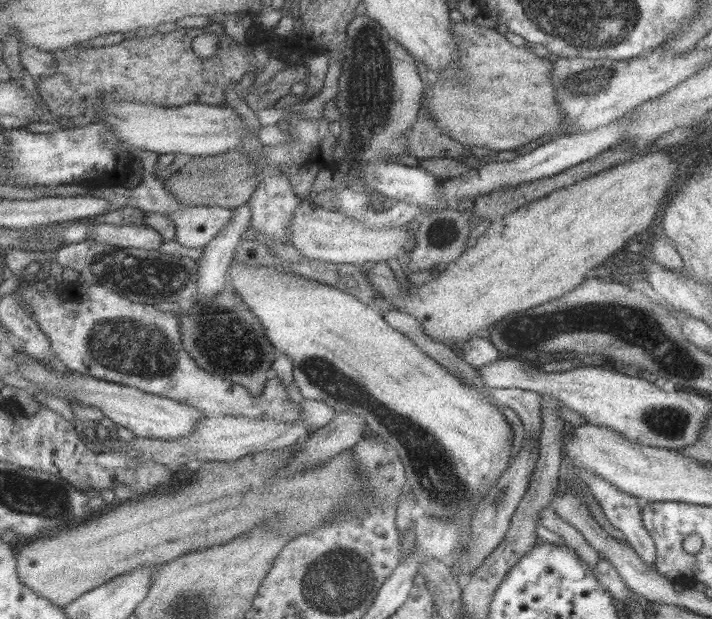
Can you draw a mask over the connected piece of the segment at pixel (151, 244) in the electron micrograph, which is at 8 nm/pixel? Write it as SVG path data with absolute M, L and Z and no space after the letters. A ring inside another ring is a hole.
M103 223L95 224L93 234L87 238L87 241L111 243L123 248L157 250L165 240L151 227L143 225L123 225L121 227Z

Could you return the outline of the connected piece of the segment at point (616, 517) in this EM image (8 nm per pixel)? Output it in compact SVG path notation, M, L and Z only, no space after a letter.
M574 468L573 472L589 487L589 492L591 492L595 501L597 501L597 505L601 507L607 522L621 532L627 541L626 544L639 555L639 558L641 558L641 561L643 561L645 565L649 565L651 569L655 569L655 564L653 564L653 561L655 561L655 546L650 535L644 530L641 521L640 513L642 501L625 492L621 492L621 490L611 486L610 482L601 480L597 476L590 474L587 470L578 470L578 468Z

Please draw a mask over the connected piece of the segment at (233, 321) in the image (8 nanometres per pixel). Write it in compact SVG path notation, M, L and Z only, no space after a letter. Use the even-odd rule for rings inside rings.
M225 287L213 295L207 305L201 305L194 299L193 306L179 314L179 332L181 332L181 348L189 354L195 364L211 374L219 374L233 384L243 386L251 396L259 396L266 386L267 380L275 375L271 363L277 352L265 337L265 329L241 301L241 297Z

